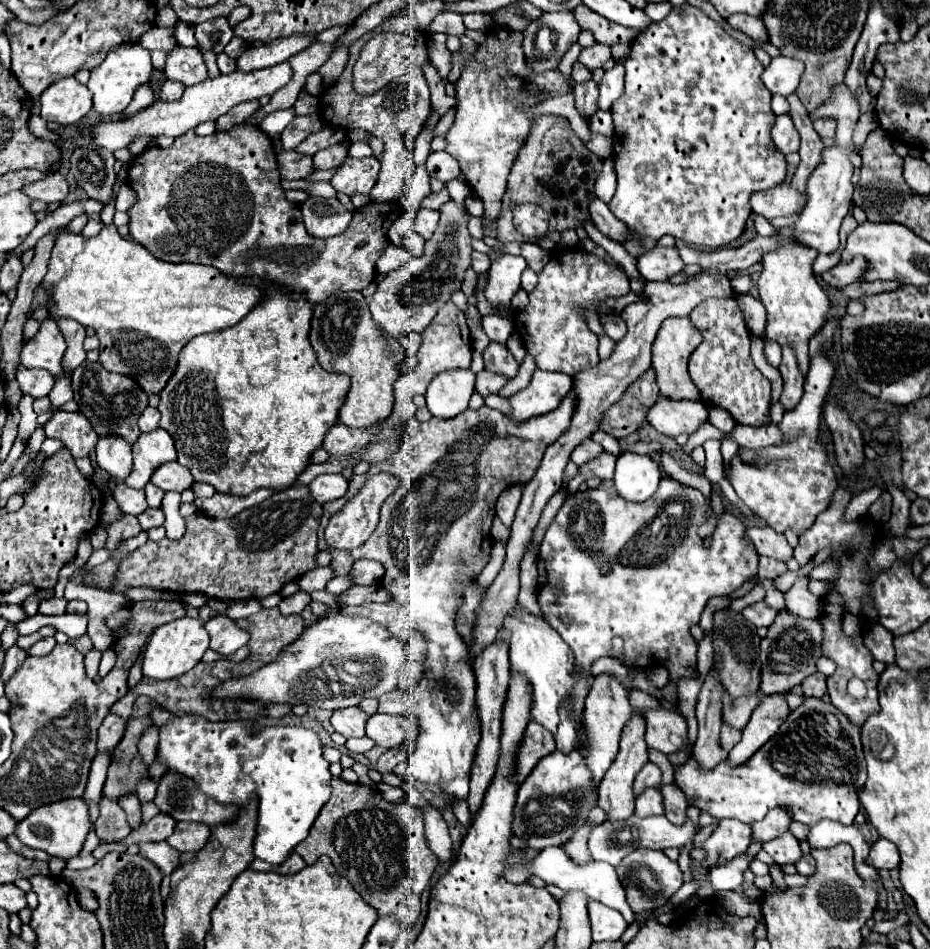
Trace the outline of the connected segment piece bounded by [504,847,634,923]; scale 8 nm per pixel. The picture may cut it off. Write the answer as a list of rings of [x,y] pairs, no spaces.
[[[546,847],[544,851],[538,853],[538,857],[534,859],[526,859],[522,855],[520,849],[514,849],[508,859],[506,859],[506,869],[514,869],[514,867],[522,867],[530,877],[540,877],[542,881],[546,881],[546,885],[556,885],[560,889],[580,889],[584,891],[590,899],[594,901],[600,901],[608,907],[614,907],[616,911],[622,913],[622,917],[626,919],[626,923],[632,923],[634,921],[634,913],[632,909],[628,907],[626,899],[624,899],[624,887],[620,887],[620,881],[618,881],[618,875],[614,871],[614,867],[610,863],[602,863],[602,861],[592,861],[584,867],[576,867],[576,863],[572,863],[568,859],[568,855],[564,855],[564,851],[560,847]]]

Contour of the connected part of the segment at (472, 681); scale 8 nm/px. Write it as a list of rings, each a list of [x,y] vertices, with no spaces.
[[[572,391],[568,397],[548,415],[540,415],[540,419],[530,419],[528,423],[508,423],[508,417],[502,415],[496,409],[480,407],[476,411],[466,409],[464,413],[452,417],[452,419],[440,419],[432,417],[426,423],[420,423],[416,419],[410,419],[406,425],[406,435],[400,443],[400,447],[382,463],[376,463],[370,467],[366,477],[386,471],[400,479],[398,493],[392,493],[380,511],[380,523],[370,535],[366,543],[362,543],[356,551],[336,551],[330,549],[324,540],[324,527],[328,519],[338,513],[340,509],[352,498],[364,484],[354,484],[354,478],[349,481],[346,496],[324,503],[324,513],[318,527],[318,548],[320,551],[329,551],[332,555],[330,569],[334,571],[334,577],[346,575],[348,569],[352,569],[352,563],[358,559],[374,559],[384,565],[386,573],[382,577],[382,587],[392,595],[388,603],[364,603],[358,607],[342,607],[342,615],[358,615],[366,617],[390,631],[392,637],[406,643],[410,629],[420,629],[426,637],[426,659],[416,661],[414,657],[408,659],[406,667],[416,669],[420,667],[422,675],[418,683],[410,691],[400,691],[398,687],[384,693],[378,699],[378,711],[380,713],[408,713],[414,711],[418,715],[418,739],[412,753],[408,755],[409,774],[416,781],[424,783],[436,783],[446,793],[466,799],[468,795],[468,771],[472,765],[472,755],[476,753],[476,745],[480,741],[480,719],[476,715],[476,675],[470,663],[468,647],[460,639],[460,635],[454,629],[454,615],[456,615],[456,599],[460,595],[460,585],[456,583],[460,575],[476,575],[476,571],[482,571],[490,557],[490,527],[494,519],[494,507],[498,495],[508,489],[510,485],[526,483],[532,479],[536,467],[540,465],[540,459],[548,445],[552,445],[566,429],[568,429],[568,415],[572,415]]]

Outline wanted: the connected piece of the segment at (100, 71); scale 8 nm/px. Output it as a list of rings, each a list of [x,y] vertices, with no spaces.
[[[124,43],[124,45],[118,45],[114,49],[110,49],[106,59],[90,71],[88,89],[94,95],[96,113],[100,113],[100,115],[118,115],[118,113],[122,113],[124,107],[128,107],[128,103],[132,101],[132,95],[134,95],[136,87],[150,81],[148,79],[150,71],[152,71],[150,51],[142,49],[140,45]]]

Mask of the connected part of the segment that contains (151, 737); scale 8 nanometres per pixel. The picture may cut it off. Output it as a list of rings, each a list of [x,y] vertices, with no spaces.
[[[152,725],[138,739],[138,753],[146,767],[150,767],[156,759],[156,735],[158,735],[158,729]]]

